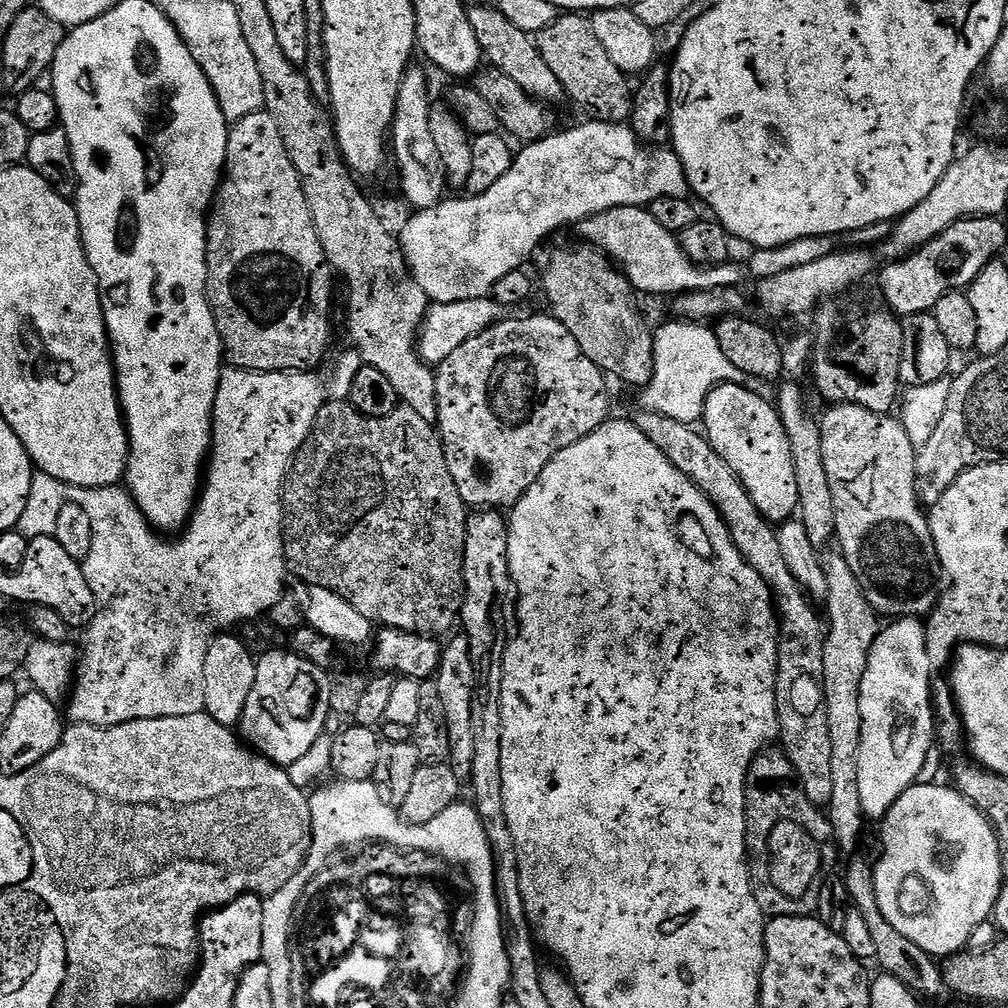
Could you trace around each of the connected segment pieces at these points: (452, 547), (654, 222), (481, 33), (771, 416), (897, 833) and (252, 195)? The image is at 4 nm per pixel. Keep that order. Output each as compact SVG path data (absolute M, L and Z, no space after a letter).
M347 399L333 400L318 410L314 426L303 446L296 451L288 476L284 479L284 560L289 573L304 580L305 585L322 586L338 594L358 614L362 614L373 625L385 628L400 628L403 632L416 632L420 636L439 637L439 632L448 632L457 627L464 607L464 551L466 550L466 522L470 509L465 504L447 465L444 444L433 421L422 418L418 410L399 406L382 418L364 416Z
M622 206L586 217L578 224L579 239L600 249L631 282L637 293L648 296L675 297L682 292L735 288L741 282L735 262L695 264L682 250L677 233L666 230L647 207Z
M484 4L471 5L468 8L468 17L470 26L478 38L478 46L483 59L491 67L502 70L502 74L518 82L518 86L522 86L526 94L530 94L536 100L549 106L556 106L559 100L565 99L562 82L558 82L554 70L550 70L546 58L542 58L542 50L538 50L535 39L529 33L518 30L518 26L506 22L504 15L495 6L488 5L487 8Z
M719 384L706 398L702 431L710 446L714 446L714 450L718 450L722 458L726 458L730 470L738 474L742 486L746 486L746 494L750 494L754 506L758 506L758 510L768 521L779 526L797 515L798 482L794 482L794 458L790 454L790 442L786 438L780 414L771 399L763 400L744 384Z
M917 782L906 789L902 794L902 798L898 798L898 802L894 802L894 806L882 821L884 829L880 832L880 844L884 849L880 852L880 861L875 861L874 864L876 893L878 894L878 906L882 910L882 914L886 914L886 918L890 922L890 926L894 926L894 930L906 934L906 938L910 938L910 942L914 942L914 946L922 946L922 950L926 950L930 955L937 958L947 958L967 949L971 934L982 923L988 922L995 913L996 899L1002 885L1005 883L1004 872L1006 872L1006 866L1000 857L1000 843L996 840L996 831L992 829L992 823L961 792L957 792L955 787L943 788L940 784L924 783Z
M263 110L246 114L246 118L235 121L228 129L224 174L208 214L208 304L218 326L222 352L227 363L233 368L245 368L248 372L306 372L319 369L319 364L328 352L328 339L332 336L332 280L334 273L322 250L318 230L314 230L310 206L306 206L306 194L302 194L298 170L294 170L294 162L290 162L286 142L274 118L270 118L270 114Z

